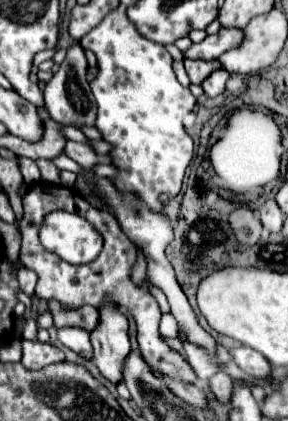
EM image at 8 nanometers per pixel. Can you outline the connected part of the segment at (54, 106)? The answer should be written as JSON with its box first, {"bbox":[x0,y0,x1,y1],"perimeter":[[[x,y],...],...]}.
{"bbox":[44,44,96,126],"perimeter":[[[72,44],[66,50],[66,58],[60,64],[60,70],[52,76],[50,82],[44,84],[44,102],[50,112],[50,118],[54,118],[56,122],[60,122],[64,126],[70,126],[70,124],[94,126],[96,102],[94,102],[94,96],[92,96],[88,80],[86,80],[86,68],[88,68],[88,62],[84,56],[84,48],[80,44]]]}

